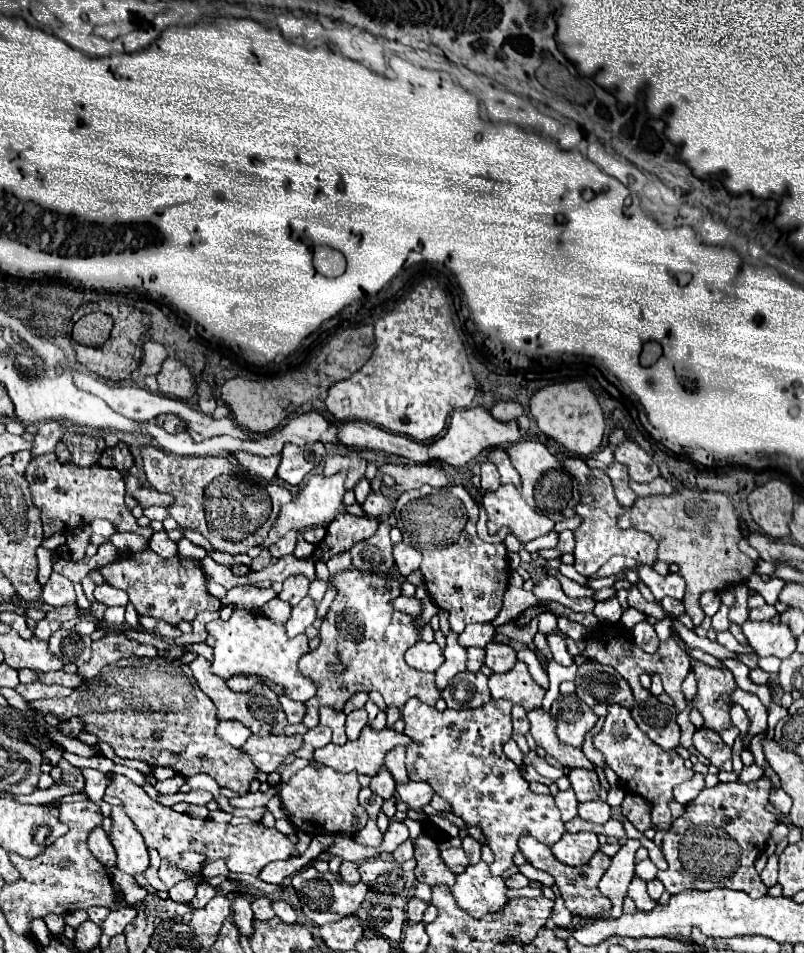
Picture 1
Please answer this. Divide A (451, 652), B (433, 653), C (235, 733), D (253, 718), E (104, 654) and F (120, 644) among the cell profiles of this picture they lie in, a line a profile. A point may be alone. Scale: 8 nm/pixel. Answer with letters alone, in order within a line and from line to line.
A
B
C
D
E F

